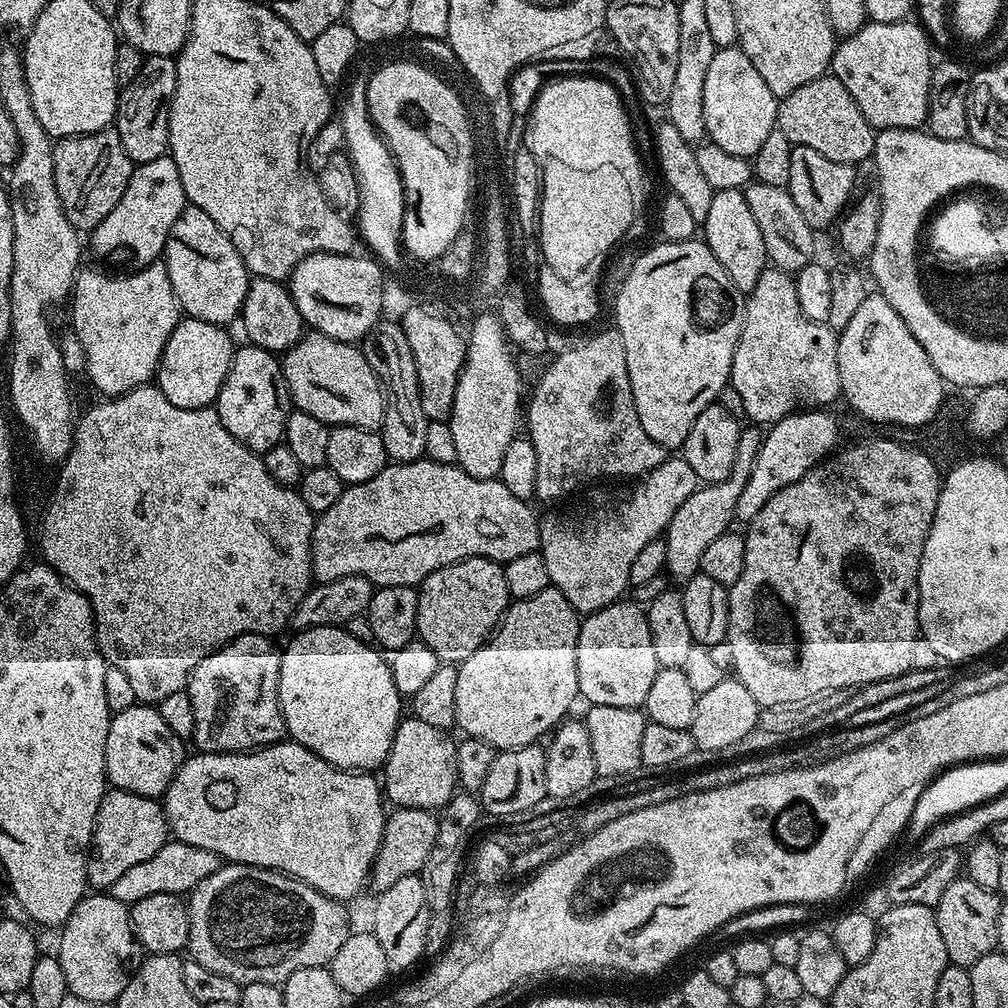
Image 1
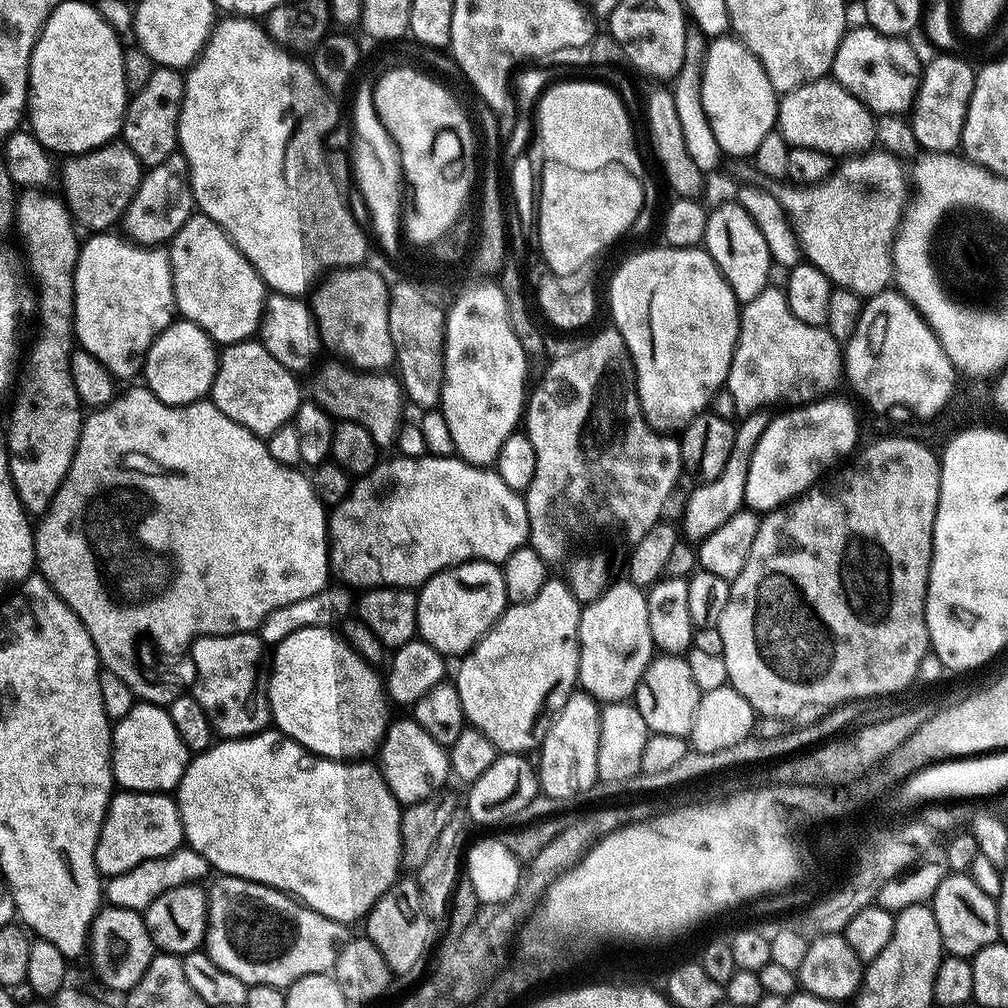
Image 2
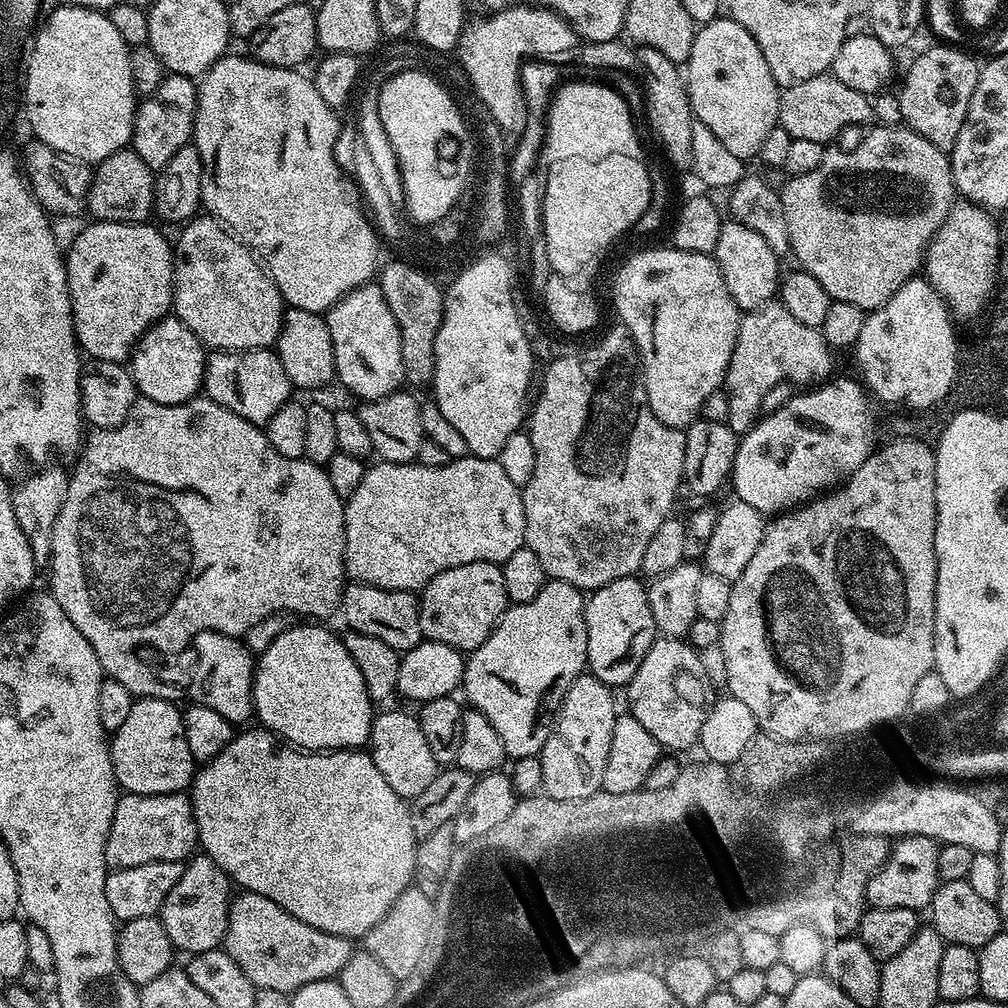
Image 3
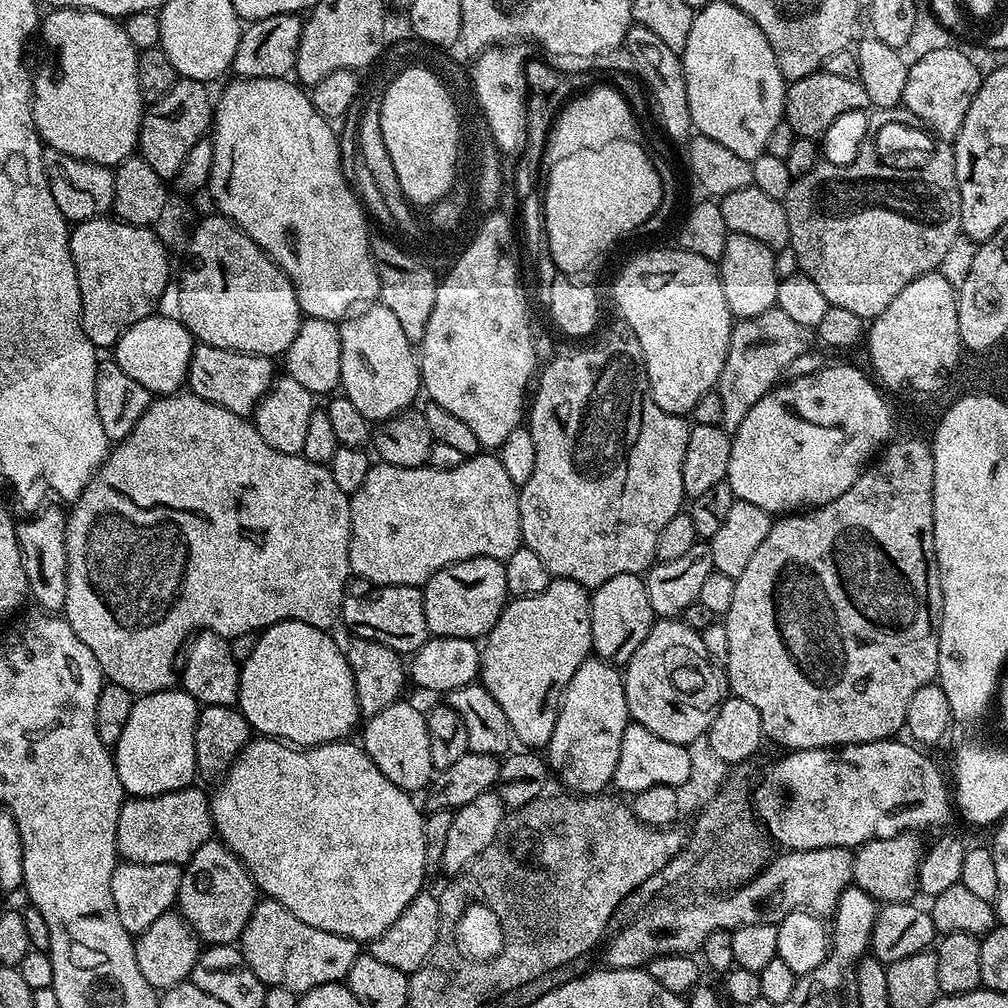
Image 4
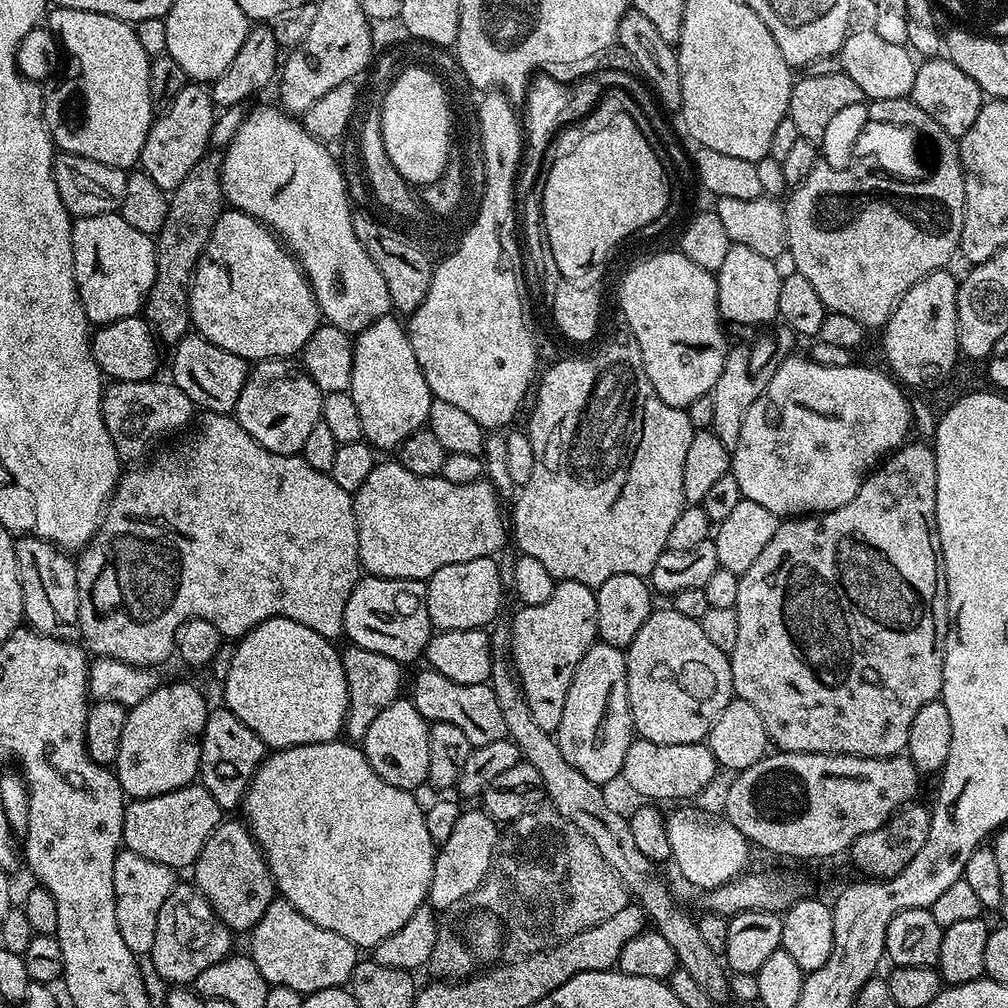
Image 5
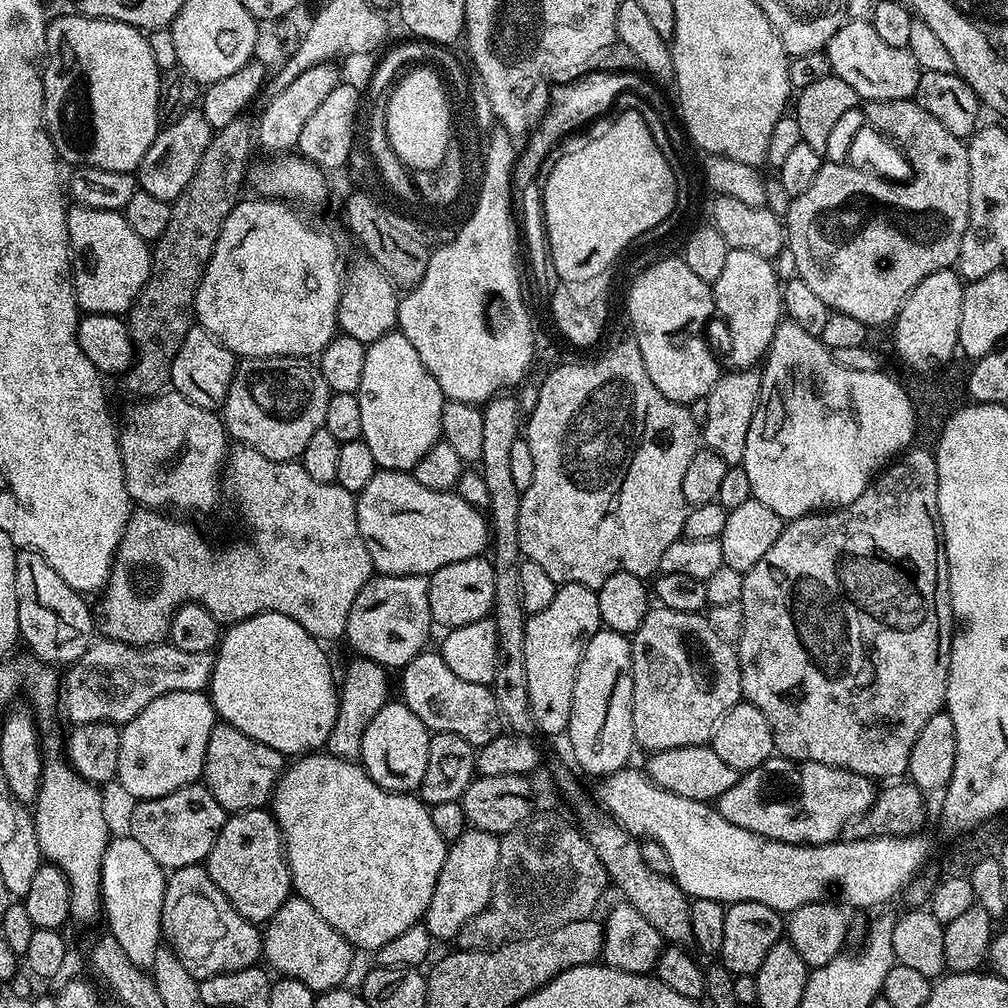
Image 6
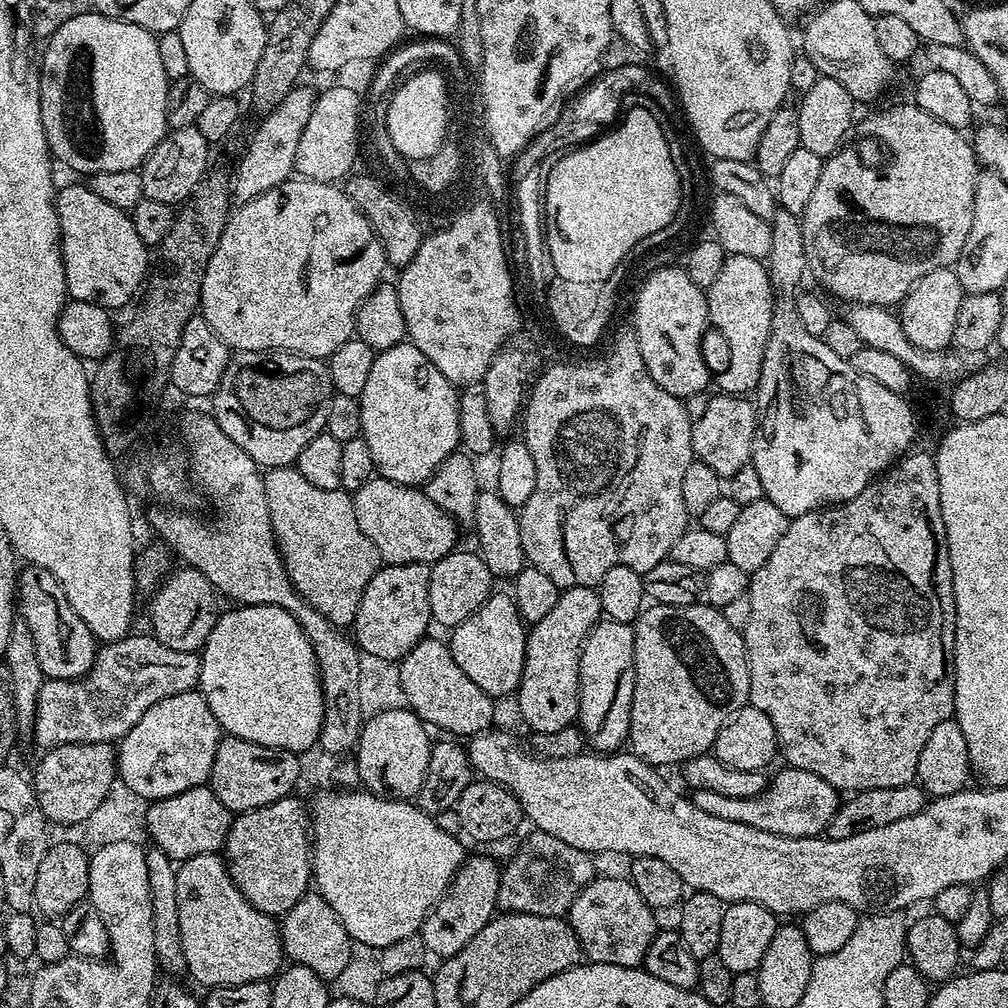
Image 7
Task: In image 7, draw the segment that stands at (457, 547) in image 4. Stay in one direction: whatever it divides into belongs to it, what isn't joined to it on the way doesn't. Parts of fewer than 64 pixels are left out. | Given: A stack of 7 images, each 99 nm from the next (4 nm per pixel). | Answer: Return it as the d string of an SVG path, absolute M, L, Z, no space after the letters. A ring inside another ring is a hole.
M377 475L366 486L351 493L354 502L354 518L362 526L362 534L374 542L384 564L433 565L457 547L458 525L450 514L446 514L419 487L390 482Z

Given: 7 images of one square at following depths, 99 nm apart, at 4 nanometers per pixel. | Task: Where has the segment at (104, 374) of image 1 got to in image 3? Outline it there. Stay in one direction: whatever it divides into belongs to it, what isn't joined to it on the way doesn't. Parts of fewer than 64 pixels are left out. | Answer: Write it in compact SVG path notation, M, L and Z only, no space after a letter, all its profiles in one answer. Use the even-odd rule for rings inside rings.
M99 222L89 223L89 228L84 228L72 240L72 245L66 248L66 267L68 270L68 292L72 295L72 321L76 327L76 343L80 345L85 353L88 352L96 359L96 362L106 364L118 364L127 361L131 357L132 349L136 343L144 337L147 328L151 328L158 320L163 320L165 316L173 311L174 301L172 298L172 281L174 279L174 248L152 222L143 224L123 224L122 222Z

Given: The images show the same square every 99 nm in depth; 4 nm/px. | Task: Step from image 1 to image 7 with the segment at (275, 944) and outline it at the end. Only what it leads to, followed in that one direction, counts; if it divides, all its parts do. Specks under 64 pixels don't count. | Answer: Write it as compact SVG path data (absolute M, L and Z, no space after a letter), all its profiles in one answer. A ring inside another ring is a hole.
M309 890L303 898L294 902L292 909L283 916L280 937L285 957L291 963L314 970L314 974L326 982L336 980L345 969L354 943L346 934L346 926L342 926L338 914L334 914L330 902L326 902L326 898L322 898L315 890Z

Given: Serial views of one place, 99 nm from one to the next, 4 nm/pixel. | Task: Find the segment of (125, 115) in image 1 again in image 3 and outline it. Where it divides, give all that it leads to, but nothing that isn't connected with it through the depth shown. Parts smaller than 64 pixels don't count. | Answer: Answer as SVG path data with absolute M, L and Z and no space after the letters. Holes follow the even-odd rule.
M165 75L162 86L153 96L143 97L137 103L136 117L132 123L132 151L153 170L159 170L178 154L192 139L192 127L196 117L198 84L191 76Z

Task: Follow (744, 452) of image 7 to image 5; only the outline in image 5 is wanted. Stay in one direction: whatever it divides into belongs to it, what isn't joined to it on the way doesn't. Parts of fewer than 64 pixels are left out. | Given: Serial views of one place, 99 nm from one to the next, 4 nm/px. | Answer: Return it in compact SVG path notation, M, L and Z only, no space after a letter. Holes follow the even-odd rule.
M780 326L773 336L760 336L753 344L740 344L729 347L724 358L722 374L713 386L710 395L714 398L714 422L710 431L728 449L733 449L738 442L738 430L742 430L742 418L746 418L746 410L758 402L758 398L766 390L770 378L774 378L774 370L793 351L794 333L787 326Z

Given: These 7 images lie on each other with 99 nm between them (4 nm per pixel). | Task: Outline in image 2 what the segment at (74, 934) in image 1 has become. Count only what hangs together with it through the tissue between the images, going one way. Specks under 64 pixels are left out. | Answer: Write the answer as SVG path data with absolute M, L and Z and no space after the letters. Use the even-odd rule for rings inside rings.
M101 907L88 931L87 959L92 959L92 968L96 976L112 992L127 994L131 988L138 986L138 978L146 974L146 966L158 954L155 942L146 930L143 915L125 908Z

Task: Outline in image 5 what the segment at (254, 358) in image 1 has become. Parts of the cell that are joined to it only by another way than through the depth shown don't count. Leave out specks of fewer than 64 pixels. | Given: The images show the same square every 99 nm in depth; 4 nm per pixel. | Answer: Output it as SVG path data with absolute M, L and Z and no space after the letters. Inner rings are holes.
M199 334L183 336L171 349L172 383L190 398L197 409L205 408L205 413L231 413L238 402L238 394L242 394L242 386L250 371L249 361L238 354L230 354L230 350L222 350L222 346L214 346L206 337Z

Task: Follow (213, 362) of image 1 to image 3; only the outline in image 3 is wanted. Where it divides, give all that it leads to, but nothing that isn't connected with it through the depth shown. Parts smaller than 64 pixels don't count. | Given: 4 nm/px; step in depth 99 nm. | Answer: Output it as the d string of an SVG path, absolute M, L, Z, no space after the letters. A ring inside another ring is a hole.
M169 314L147 328L132 349L130 371L136 391L143 399L159 404L181 404L193 399L204 383L205 359L205 345L181 320Z

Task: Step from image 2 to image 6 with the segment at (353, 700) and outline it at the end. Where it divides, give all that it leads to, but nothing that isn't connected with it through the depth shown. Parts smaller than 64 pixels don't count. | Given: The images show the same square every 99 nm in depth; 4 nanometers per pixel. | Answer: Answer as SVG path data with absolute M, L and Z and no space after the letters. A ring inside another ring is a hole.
M263 612L231 625L219 637L215 649L210 695L217 717L223 723L242 730L266 746L296 758L323 749L334 728L338 705L338 680L332 677L332 664L324 653L325 645L311 636L294 618L277 612Z

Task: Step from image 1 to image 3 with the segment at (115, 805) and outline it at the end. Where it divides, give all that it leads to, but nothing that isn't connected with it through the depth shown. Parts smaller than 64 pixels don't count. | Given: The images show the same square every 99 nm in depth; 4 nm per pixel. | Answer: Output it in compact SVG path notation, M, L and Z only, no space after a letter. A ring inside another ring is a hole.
M184 792L121 795L106 842L109 869L146 866L146 862L184 862L197 851L196 819L191 799Z

